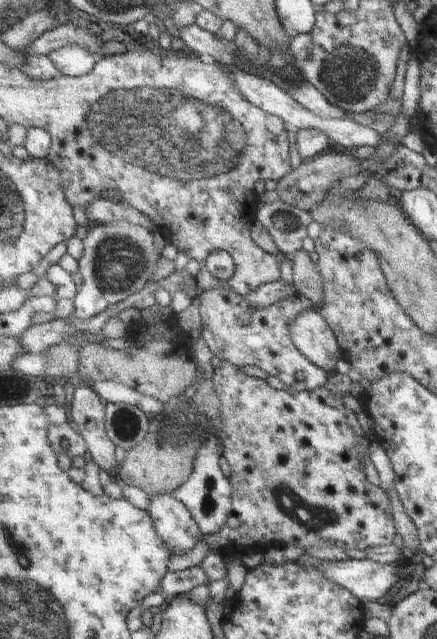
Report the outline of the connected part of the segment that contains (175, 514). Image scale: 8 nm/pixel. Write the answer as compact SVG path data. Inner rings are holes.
M158 493L157 498L149 497L148 512L151 518L155 520L156 529L167 545L175 552L175 554L183 555L190 552L192 548L198 546L201 537L204 535L198 527L196 520L186 506L179 502L174 496Z

